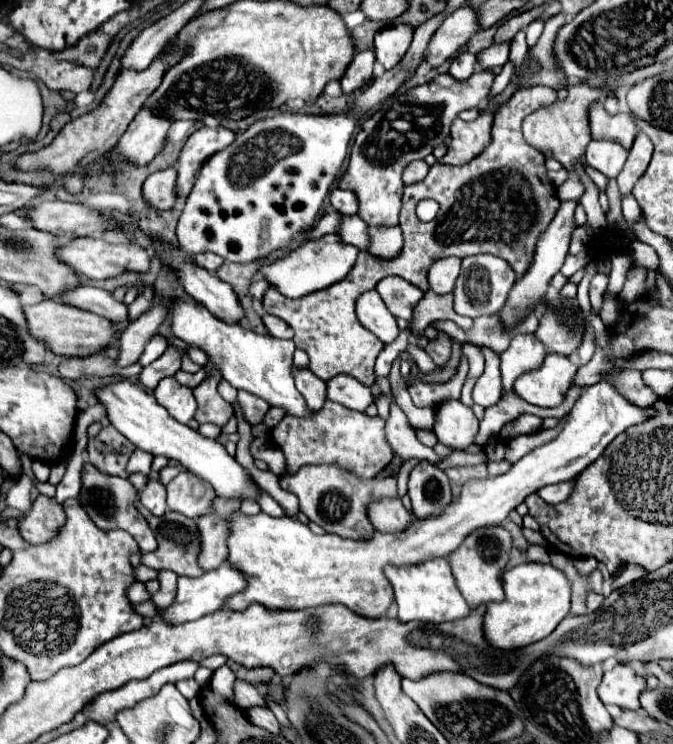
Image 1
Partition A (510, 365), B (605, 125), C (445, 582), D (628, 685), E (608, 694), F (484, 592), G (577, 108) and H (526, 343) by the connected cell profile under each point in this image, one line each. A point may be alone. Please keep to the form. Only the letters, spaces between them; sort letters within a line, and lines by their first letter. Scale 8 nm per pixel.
A H
B
C
D E
F
G

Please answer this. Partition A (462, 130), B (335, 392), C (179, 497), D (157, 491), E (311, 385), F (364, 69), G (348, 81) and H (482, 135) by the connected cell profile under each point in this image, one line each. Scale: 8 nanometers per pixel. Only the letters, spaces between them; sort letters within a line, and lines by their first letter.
A H
B
C
D
E
F G

